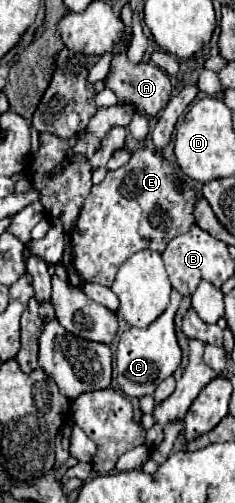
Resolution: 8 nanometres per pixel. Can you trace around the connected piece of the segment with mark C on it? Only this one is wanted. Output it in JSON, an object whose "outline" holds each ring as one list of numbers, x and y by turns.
{"outline":[[171,292,171,304,169,308,145,330,143,328,127,328,121,338,115,352,115,366,117,366,117,384,129,398,141,398,147,394,153,394,155,388,171,376,181,366,181,348,177,344,175,336,175,312,181,304,179,292]]}

